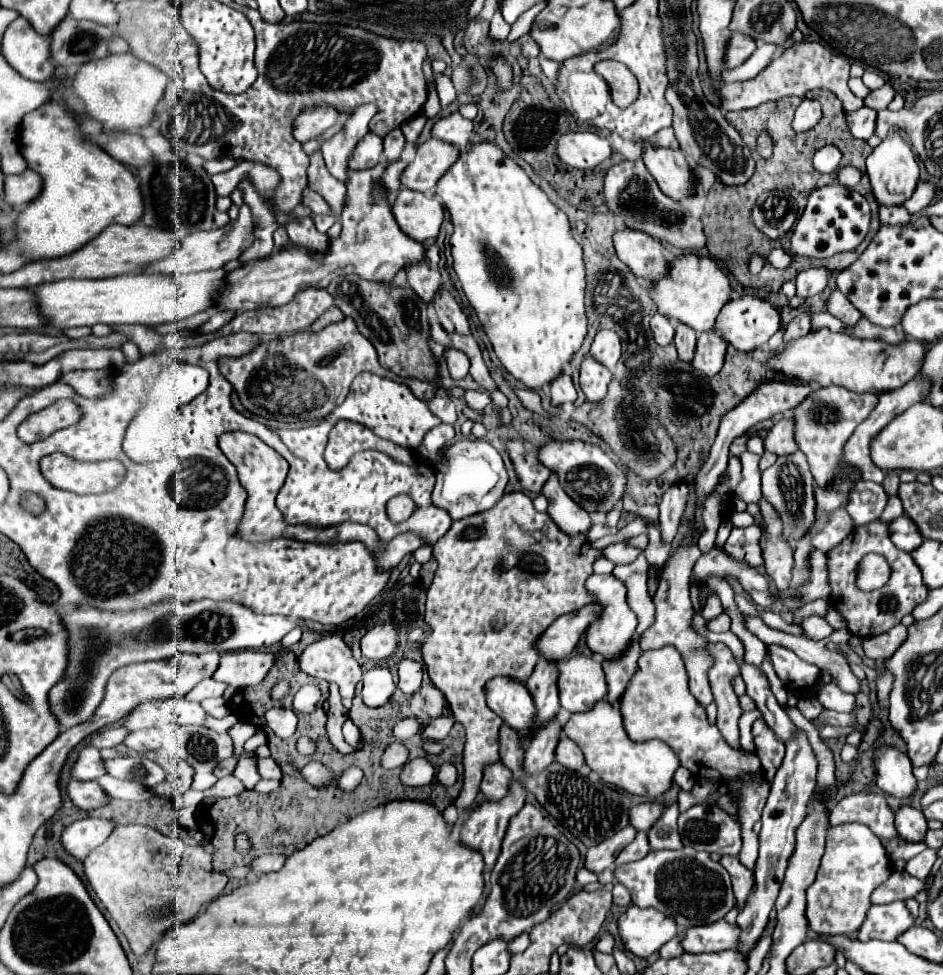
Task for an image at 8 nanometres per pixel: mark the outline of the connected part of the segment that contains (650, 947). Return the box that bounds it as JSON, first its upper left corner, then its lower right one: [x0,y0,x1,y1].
[618,905,676,957]

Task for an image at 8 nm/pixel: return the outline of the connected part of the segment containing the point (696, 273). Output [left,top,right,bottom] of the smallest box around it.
[648,255,730,331]

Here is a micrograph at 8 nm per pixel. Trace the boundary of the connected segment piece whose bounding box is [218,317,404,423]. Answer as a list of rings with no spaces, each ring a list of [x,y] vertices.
[[[352,317],[330,323],[318,333],[302,331],[292,339],[258,343],[246,355],[218,359],[218,369],[250,413],[284,423],[318,423],[326,419],[344,403],[352,379],[362,371],[404,381],[380,367],[374,345],[356,329]]]

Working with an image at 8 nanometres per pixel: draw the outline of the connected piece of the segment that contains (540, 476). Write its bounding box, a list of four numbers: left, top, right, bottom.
[508,441,550,493]

